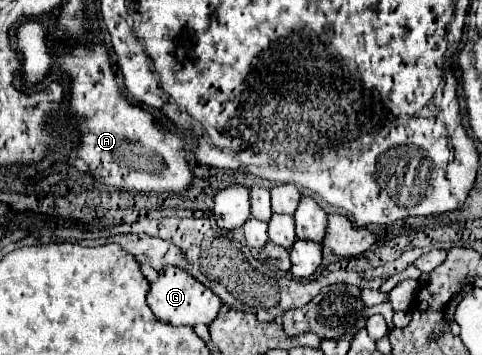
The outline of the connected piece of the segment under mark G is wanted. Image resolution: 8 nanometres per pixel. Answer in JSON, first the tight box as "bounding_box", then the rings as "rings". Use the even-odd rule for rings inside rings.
{"bounding_box":[148,266,222,326],"rings":[[[170,266],[170,268],[164,268],[160,272],[158,280],[150,284],[148,306],[152,308],[154,316],[164,324],[170,324],[170,326],[196,326],[198,322],[200,324],[210,324],[214,320],[214,316],[218,316],[218,310],[220,310],[222,302],[210,288],[206,288],[204,284],[194,280],[188,272]]]}

